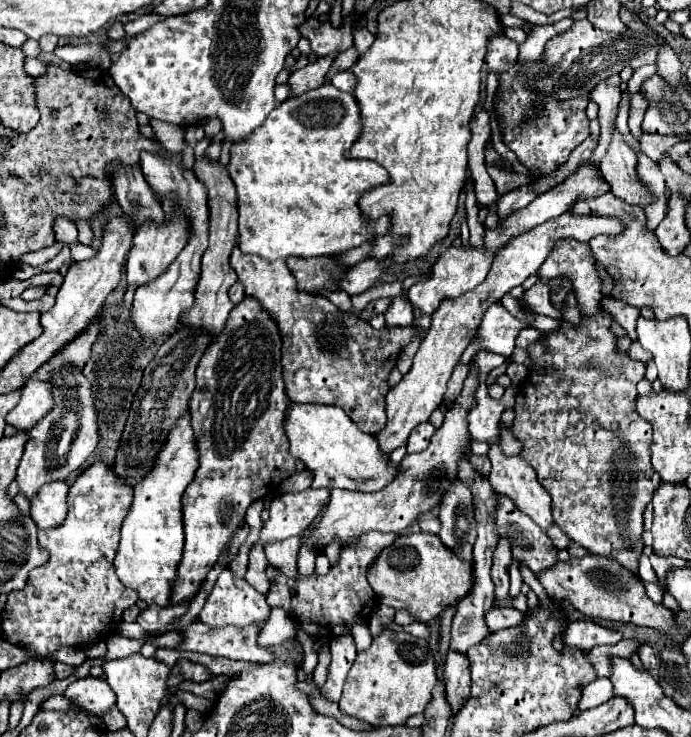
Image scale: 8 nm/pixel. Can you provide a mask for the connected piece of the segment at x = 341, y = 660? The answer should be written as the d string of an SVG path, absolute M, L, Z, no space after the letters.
M339 636L335 640L331 640L331 666L327 672L327 682L321 690L321 696L327 700L339 700L341 696L341 688L345 684L347 672L355 660L357 652L355 652L355 642L351 636Z

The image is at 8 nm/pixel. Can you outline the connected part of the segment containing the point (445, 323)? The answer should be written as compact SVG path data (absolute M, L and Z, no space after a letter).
M565 212L559 218L539 224L537 228L533 228L533 232L525 232L525 236L517 236L517 240L511 240L497 254L497 260L493 260L489 276L473 292L465 292L465 296L459 296L457 300L445 300L445 304L441 304L441 308L437 308L437 312L433 312L431 328L413 358L411 370L401 378L401 382L395 388L391 388L387 392L387 400L385 400L387 424L381 432L375 434L381 452L391 454L395 448L405 446L409 432L415 426L419 426L421 422L427 422L431 412L441 406L447 380L449 380L453 368L457 366L463 350L469 346L471 334L481 324L485 310L493 304L493 300L499 300L511 288L523 284L531 274L535 274L559 238L575 238L579 242L589 242L593 236L619 234L621 230L623 230L623 226L617 218L577 216L577 214Z

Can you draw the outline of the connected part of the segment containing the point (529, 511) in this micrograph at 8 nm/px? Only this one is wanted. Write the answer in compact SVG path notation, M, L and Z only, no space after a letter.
M491 446L491 450L489 450L489 460L491 460L491 464L493 464L491 474L489 474L489 482L493 484L493 490L495 490L495 492L501 492L501 494L505 494L505 496L509 496L509 498L515 502L515 506L517 506L523 514L527 514L537 526L541 526L543 532L547 532L547 530L551 528L551 524L553 524L551 496L549 496L549 494L545 492L545 488L537 482L537 476L535 476L535 472L533 472L533 468L531 468L525 460L521 460L519 456L511 456L511 458L503 456L503 452L501 452L499 446Z

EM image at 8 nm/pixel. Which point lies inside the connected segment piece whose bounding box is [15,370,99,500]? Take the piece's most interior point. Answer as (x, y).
(59, 444)

